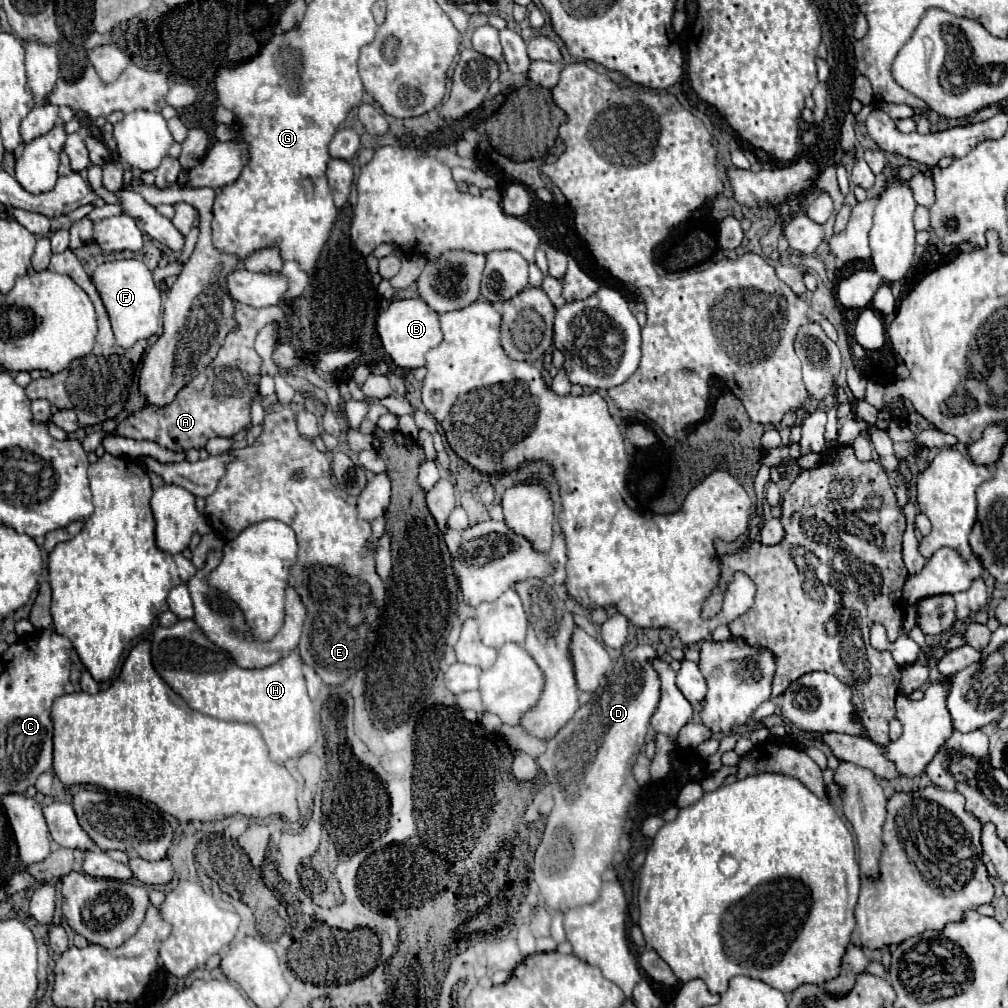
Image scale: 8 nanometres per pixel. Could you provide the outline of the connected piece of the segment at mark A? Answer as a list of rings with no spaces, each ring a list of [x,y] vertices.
[[[235,302],[235,330],[227,334],[217,358],[213,364],[197,378],[193,378],[179,394],[169,408],[145,406],[139,414],[123,420],[115,434],[127,436],[133,440],[151,440],[159,446],[183,452],[189,448],[205,448],[207,440],[215,436],[235,436],[241,428],[251,426],[249,404],[257,392],[261,358],[257,356],[253,342],[261,330],[261,310]]]

